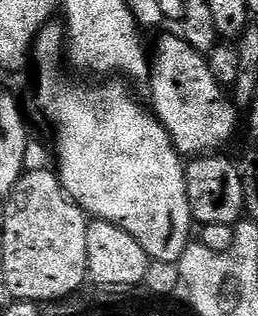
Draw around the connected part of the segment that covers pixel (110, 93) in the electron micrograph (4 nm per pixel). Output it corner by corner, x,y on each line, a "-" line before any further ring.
50,22
38,33
34,47
32,49
32,60
38,63
38,100
42,103
42,112
50,119
50,124
54,127
54,148
56,153
56,171
58,181
64,186
64,190
78,204
79,208
86,213
87,217
95,220
103,220
104,222
114,222
116,226
120,226
120,230
124,230
136,240
140,242
140,246
144,246
144,250
150,255
151,261
159,260
160,262
175,263
182,256
182,252
186,249
187,244
191,243
190,228
192,229
192,217
190,207
186,201
186,169
184,167
183,157
178,155
174,148
174,143
170,141
170,136
164,130
164,126
158,120
158,117
146,112
133,100
132,97
126,96
126,92
118,84
110,84
107,88
81,88
78,84
69,84
62,77
62,64
64,60
64,32
61,27
58,28
56,23

